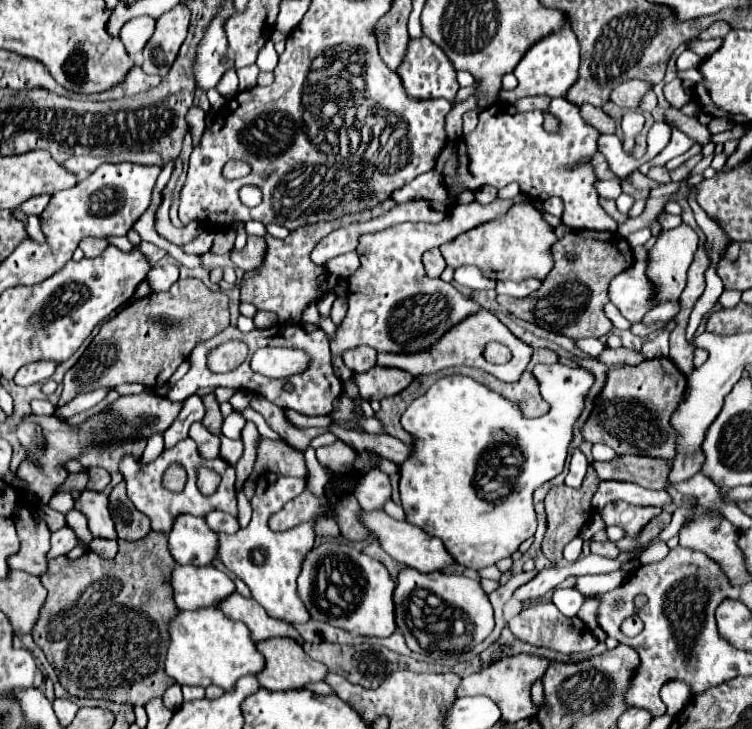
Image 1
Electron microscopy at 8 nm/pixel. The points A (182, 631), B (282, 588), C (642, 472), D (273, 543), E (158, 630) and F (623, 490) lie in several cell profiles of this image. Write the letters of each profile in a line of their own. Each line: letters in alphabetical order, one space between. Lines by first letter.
A
B D
C
E
F

